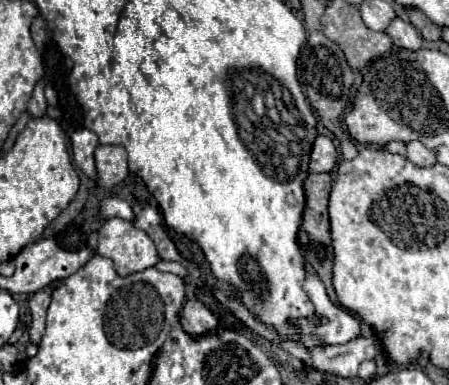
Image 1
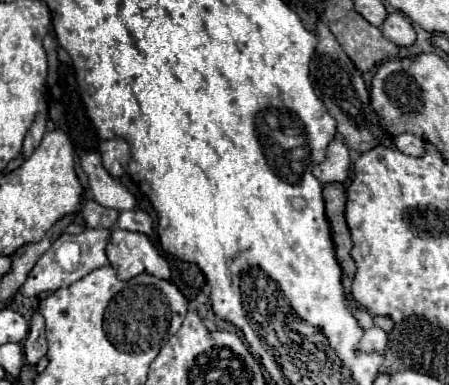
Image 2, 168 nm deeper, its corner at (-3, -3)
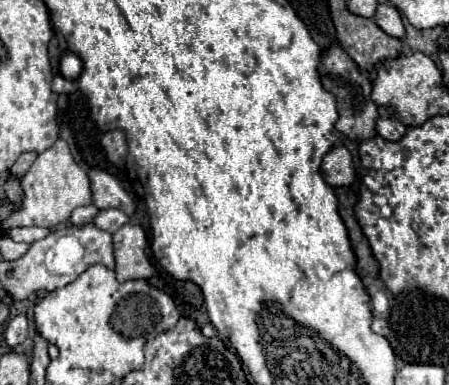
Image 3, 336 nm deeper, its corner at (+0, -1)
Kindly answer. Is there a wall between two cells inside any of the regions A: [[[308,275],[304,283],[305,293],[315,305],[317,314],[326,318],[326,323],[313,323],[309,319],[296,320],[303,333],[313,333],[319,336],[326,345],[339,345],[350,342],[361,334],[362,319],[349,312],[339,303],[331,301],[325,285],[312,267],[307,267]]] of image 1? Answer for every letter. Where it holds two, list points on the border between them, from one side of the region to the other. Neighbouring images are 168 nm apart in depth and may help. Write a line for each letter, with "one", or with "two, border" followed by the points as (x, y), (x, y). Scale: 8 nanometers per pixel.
A: one

